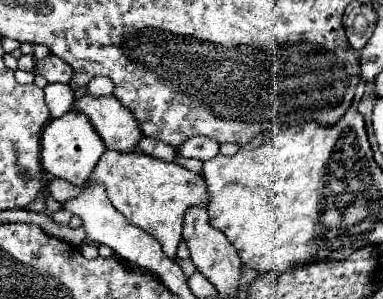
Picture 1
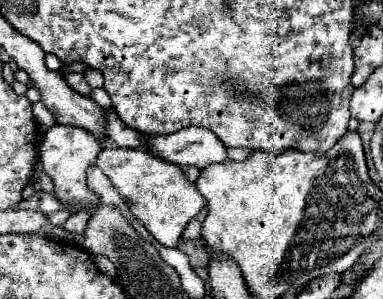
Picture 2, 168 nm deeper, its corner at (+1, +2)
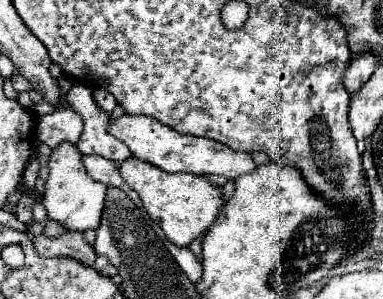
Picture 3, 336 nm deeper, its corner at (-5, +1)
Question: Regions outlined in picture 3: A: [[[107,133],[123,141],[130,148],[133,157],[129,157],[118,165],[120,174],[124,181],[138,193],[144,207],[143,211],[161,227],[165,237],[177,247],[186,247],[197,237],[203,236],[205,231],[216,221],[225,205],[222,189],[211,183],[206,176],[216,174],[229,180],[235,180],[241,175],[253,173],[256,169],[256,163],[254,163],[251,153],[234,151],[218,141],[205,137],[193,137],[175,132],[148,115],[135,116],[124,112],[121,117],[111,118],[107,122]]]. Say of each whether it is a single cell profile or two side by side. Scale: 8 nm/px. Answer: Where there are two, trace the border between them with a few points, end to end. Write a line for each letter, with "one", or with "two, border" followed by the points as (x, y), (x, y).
A: two, border (133, 156), (150, 162), (167, 172), (188, 171), (205, 176)

